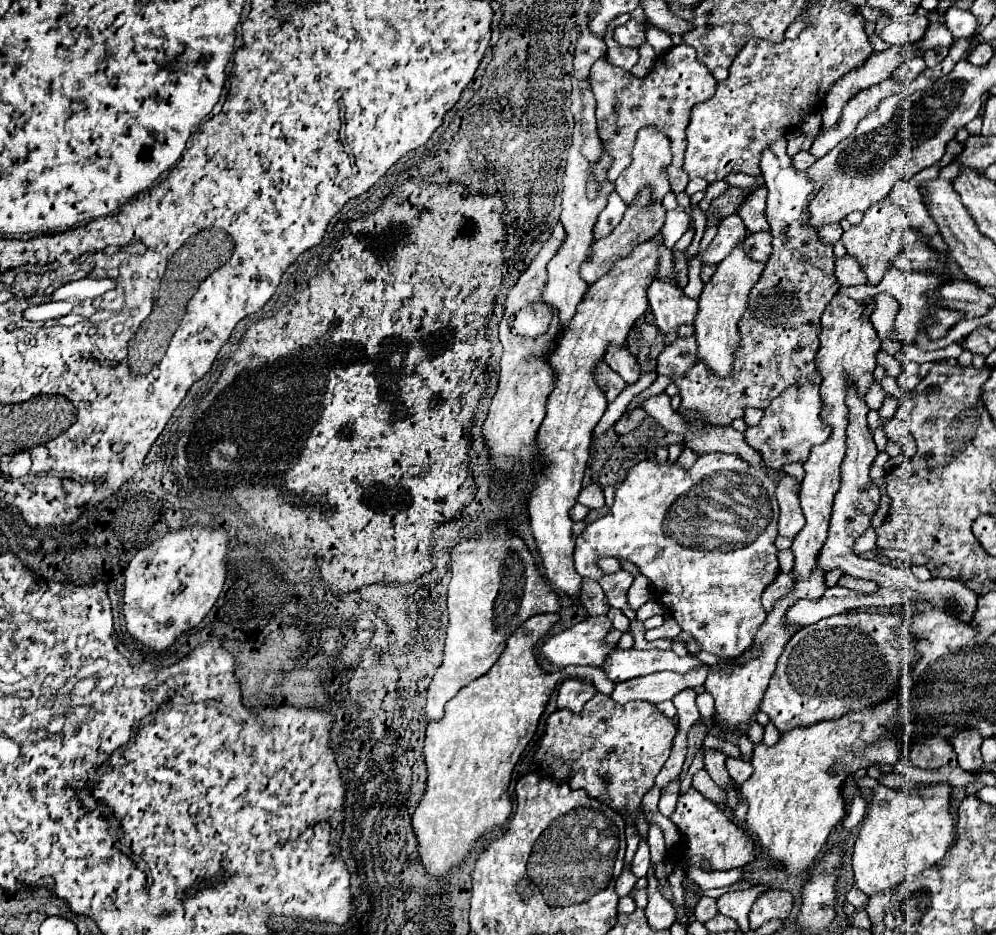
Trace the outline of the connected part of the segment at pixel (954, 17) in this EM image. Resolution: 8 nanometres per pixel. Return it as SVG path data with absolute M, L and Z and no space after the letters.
M950 6L946 10L946 28L952 32L954 38L970 38L976 30L976 18L970 10Z

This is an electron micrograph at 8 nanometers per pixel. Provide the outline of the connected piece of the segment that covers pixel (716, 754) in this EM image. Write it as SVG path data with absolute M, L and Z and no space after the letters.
M702 748L702 752L704 752L704 770L712 776L712 780L720 788L724 788L726 782L730 782L730 776L728 776L726 766L724 766L726 756L716 748Z

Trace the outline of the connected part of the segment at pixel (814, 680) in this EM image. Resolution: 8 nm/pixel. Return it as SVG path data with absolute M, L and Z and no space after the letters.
M846 612L800 628L778 658L760 710L770 716L780 734L786 734L792 728L838 720L846 712L890 700L904 668L918 664L916 640L898 636L902 620L902 614Z

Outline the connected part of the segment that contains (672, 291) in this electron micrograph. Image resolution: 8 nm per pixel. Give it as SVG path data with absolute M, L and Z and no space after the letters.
M654 280L648 286L646 298L662 334L674 332L682 324L694 324L696 320L698 302L684 296L684 292L670 282Z

